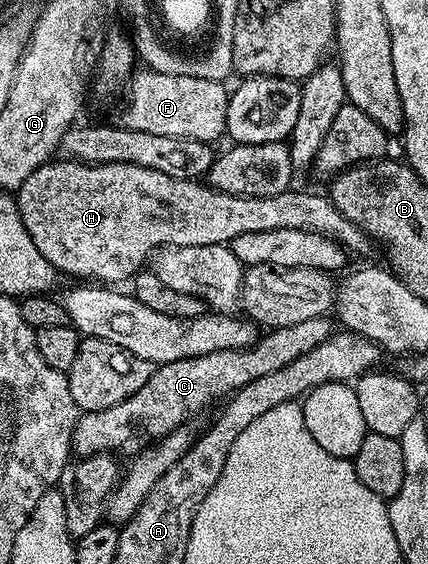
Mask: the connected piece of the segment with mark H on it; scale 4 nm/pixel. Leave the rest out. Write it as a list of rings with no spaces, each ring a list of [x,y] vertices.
[[[52,159],[37,167],[17,191],[17,200],[25,231],[37,243],[37,251],[49,259],[60,274],[75,275],[91,283],[119,283],[134,278],[148,264],[156,251],[169,245],[227,245],[237,235],[249,235],[249,231],[275,231],[281,227],[297,227],[313,231],[333,239],[348,254],[367,253],[373,242],[361,227],[349,223],[332,203],[330,196],[319,193],[295,193],[288,191],[268,197],[242,197],[212,189],[206,183],[186,177],[165,175],[149,167],[133,163],[105,163],[89,165],[86,161]]]

